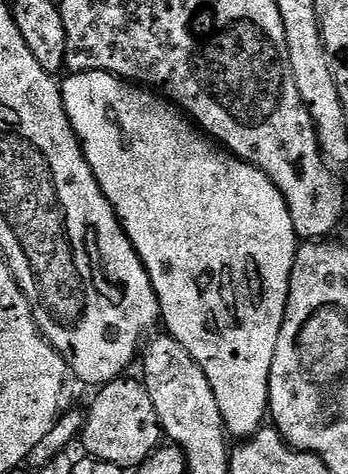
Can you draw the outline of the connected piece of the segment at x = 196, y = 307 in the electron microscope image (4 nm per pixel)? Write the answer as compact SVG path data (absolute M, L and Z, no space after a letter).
M103 70L70 74L67 82L61 83L62 103L66 109L68 120L76 132L78 141L82 143L82 151L104 192L104 196L114 205L114 211L126 230L131 244L136 248L140 260L150 273L154 285L154 294L158 298L160 318L166 326L165 333L175 338L204 368L204 376L208 376L208 384L212 384L212 392L216 396L216 404L220 404L222 423L226 426L227 435L238 437L238 440L249 440L263 429L270 408L270 369L276 352L276 344L280 336L280 328L284 324L284 312L290 299L290 277L292 264L300 245L300 239L294 233L294 221L288 212L288 204L282 193L268 180L266 173L257 166L243 162L234 157L229 150L211 140L179 107L167 100L161 93L150 88L143 88L124 78L117 78Z

